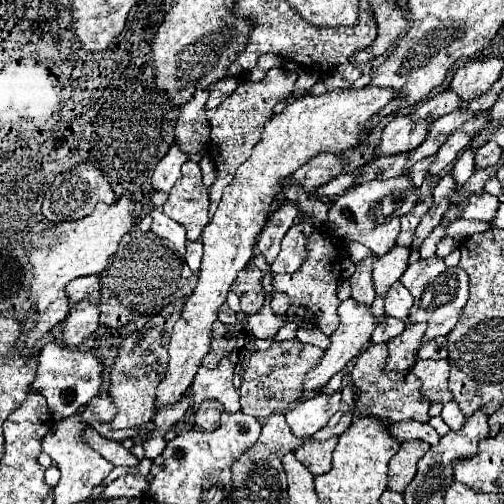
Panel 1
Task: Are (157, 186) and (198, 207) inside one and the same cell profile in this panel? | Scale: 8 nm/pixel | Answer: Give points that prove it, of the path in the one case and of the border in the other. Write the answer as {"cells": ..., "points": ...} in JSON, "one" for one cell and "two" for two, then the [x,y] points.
{"cells":"two","points":[[169,193],[169,191],[176,185],[176,182],[180,179],[181,167],[191,157]]}

